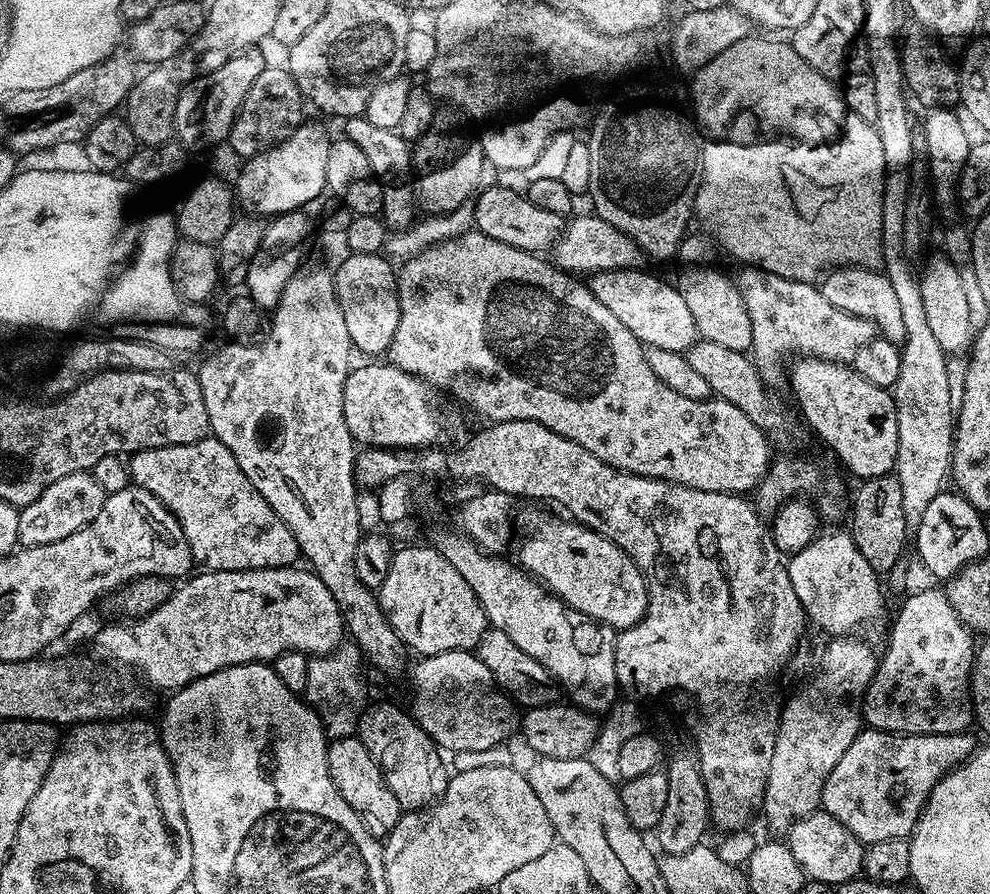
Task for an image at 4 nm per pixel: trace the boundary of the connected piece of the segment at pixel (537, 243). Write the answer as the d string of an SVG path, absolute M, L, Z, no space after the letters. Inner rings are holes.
M486 188L474 200L472 212L475 231L498 242L506 242L506 246L537 254L551 253L560 243L566 229L565 217L550 214L550 210L541 210L534 206L534 202L530 202L523 191L515 192L512 188Z

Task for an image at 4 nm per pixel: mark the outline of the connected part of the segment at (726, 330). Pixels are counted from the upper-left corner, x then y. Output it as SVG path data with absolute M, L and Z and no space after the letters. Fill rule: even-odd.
M696 264L693 268L688 268L678 279L678 287L682 294L686 306L690 309L690 318L694 318L694 326L699 339L709 340L718 346L727 346L729 350L738 350L747 353L752 346L752 335L750 334L750 322L748 315L744 312L744 304L739 296L731 279L728 280L716 268L707 268L704 264Z

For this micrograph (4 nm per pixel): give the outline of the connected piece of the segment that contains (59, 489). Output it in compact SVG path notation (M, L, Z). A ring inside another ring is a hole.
M91 471L75 472L58 478L34 502L20 508L18 518L18 538L21 545L33 548L50 542L58 542L86 526L104 505L105 493L102 486L92 477Z

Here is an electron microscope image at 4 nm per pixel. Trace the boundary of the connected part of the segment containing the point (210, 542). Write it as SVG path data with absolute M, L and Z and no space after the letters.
M209 434L202 440L196 440L193 444L179 444L178 446L162 446L161 448L142 448L131 453L132 460L127 461L128 475L133 485L150 490L150 494L157 496L164 505L167 506L170 515L179 522L184 534L186 542L192 551L193 561L197 565L203 566L205 569L213 572L229 572L230 570L246 570L247 568L287 568L295 565L301 559L300 547L294 538L294 534L290 534L290 530L286 526L286 522L282 522L282 518L278 518L278 514L274 514L274 510L270 506L270 502L266 502L266 498L262 498L262 494L258 494L258 490L254 490L254 486L250 482L250 478L246 478L246 474L242 474L242 466L238 466L238 462L234 458L234 454L230 454L230 450L226 450L226 446L222 441L217 440L215 436Z

